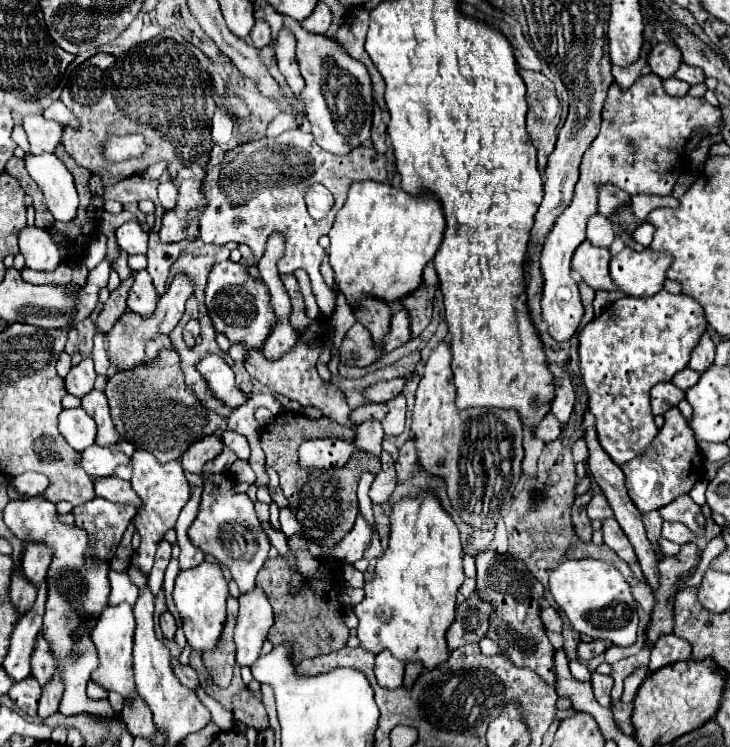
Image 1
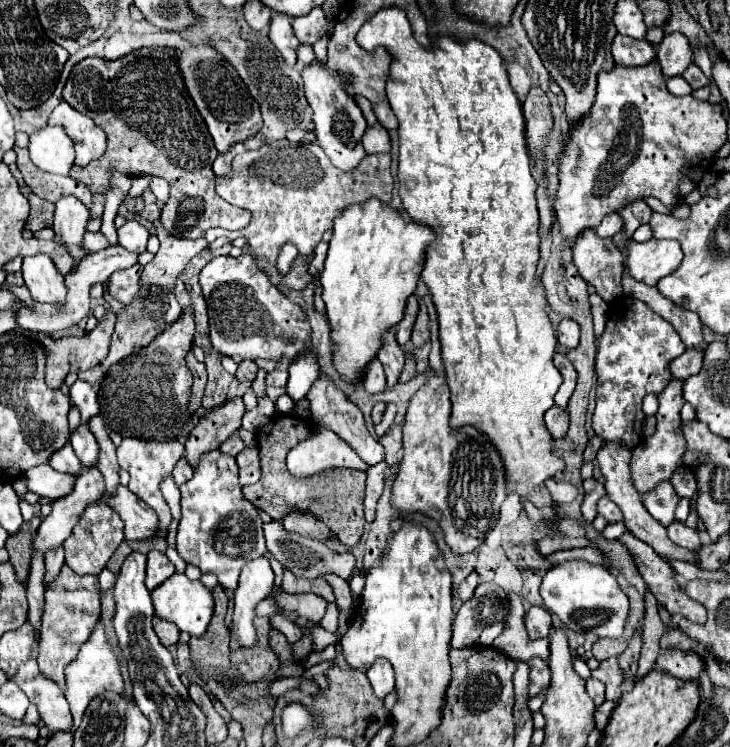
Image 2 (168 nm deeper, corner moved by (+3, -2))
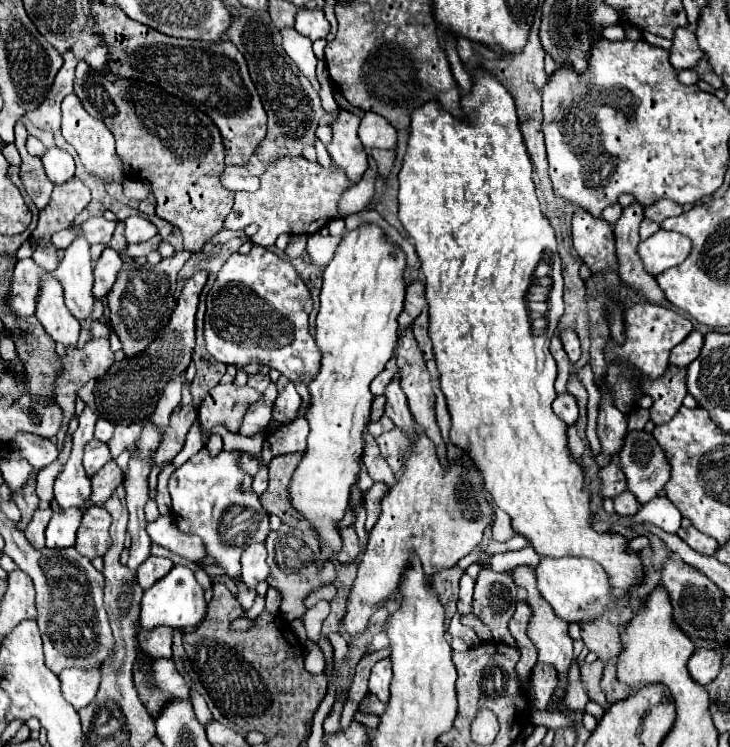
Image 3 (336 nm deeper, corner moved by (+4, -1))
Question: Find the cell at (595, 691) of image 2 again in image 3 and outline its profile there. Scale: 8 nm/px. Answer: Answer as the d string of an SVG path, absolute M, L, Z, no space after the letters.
M571 663L569 671L567 671L567 677L569 677L569 689L567 689L567 695L565 695L565 709L569 709L569 711L583 711L587 701L589 701L589 697L583 691L583 685L579 681L579 667L577 667L577 663Z

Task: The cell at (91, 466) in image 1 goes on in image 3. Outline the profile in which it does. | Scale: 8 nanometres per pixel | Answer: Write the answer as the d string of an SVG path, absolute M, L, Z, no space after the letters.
M25 431L15 433L13 441L9 443L11 449L19 451L19 455L29 461L35 469L43 469L57 459L57 445L51 439L43 439L39 435L31 435Z

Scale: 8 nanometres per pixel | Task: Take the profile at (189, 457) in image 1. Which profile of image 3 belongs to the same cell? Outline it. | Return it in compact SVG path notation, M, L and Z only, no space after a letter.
M219 383L207 393L205 401L199 407L199 421L203 431L211 429L213 425L223 425L231 433L237 433L245 411L251 403L255 403L255 399L259 399L259 395L261 393L247 385L237 387L235 383Z

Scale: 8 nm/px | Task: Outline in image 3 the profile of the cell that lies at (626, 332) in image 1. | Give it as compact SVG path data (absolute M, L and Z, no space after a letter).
M635 305L625 313L625 343L621 347L617 347L613 341L609 341L607 345L607 359L615 359L619 357L623 363L635 365L641 371L641 377L661 377L663 371L669 365L669 353L675 345L679 345L691 331L693 325L689 319L685 319L683 315L659 307L659 305Z

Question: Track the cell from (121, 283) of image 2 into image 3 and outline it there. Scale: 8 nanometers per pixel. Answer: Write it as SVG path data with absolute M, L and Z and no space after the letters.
M105 249L95 265L95 287L93 287L93 295L97 299L103 299L107 295L107 291L111 291L117 273L121 267L121 257L117 255L117 251L113 249Z

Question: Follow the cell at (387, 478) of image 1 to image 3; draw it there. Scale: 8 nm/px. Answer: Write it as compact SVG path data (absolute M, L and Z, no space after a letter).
M375 483L369 491L367 491L367 497L365 497L365 503L367 503L367 521L365 521L365 529L371 531L373 529L373 523L379 519L381 515L381 499L385 497L387 493L387 487L383 483Z

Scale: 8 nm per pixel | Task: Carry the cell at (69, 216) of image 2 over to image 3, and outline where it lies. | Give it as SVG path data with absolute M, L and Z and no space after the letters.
M77 237L67 249L65 249L65 257L59 263L59 267L55 271L51 271L51 275L63 285L65 291L65 305L71 311L71 315L75 319L89 319L91 311L93 311L93 303L95 297L91 293L93 289L93 265L91 265L91 253L89 253L89 243L83 237Z

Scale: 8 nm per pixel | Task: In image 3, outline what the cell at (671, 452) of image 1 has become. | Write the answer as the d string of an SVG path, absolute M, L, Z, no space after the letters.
M669 365L663 377L659 379L641 379L641 389L643 393L653 397L651 405L651 421L655 425L667 423L681 407L683 397L687 395L685 387L685 367Z

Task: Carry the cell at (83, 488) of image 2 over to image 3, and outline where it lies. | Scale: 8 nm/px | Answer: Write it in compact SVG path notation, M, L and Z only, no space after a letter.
M109 461L93 479L93 495L87 501L87 505L103 505L107 497L113 495L113 491L123 483L123 471L115 461Z

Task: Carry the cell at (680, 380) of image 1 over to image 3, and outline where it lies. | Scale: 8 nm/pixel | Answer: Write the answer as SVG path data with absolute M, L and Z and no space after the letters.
M693 331L685 341L681 341L671 351L671 363L679 367L687 367L699 355L701 347L703 347L703 335L699 331Z

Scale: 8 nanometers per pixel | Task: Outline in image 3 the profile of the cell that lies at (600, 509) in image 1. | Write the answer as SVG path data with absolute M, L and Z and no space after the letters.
M623 493L623 495L619 495L619 497L615 497L615 513L619 513L619 515L635 515L637 511L639 511L639 501L635 499L635 495L633 493Z

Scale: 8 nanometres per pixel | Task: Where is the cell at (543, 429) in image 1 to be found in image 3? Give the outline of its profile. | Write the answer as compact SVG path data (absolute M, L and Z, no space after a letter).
M563 393L563 395L557 395L557 399L553 401L553 411L559 419L563 419L567 425L573 425L577 421L577 401L573 395L569 393Z

